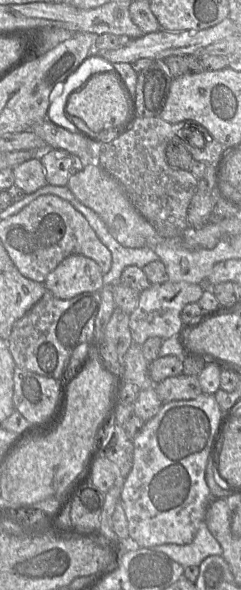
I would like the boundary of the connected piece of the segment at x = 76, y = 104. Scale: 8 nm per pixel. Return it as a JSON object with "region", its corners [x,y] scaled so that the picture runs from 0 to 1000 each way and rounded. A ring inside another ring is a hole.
{"region":[[[461,127],[402,129],[332,156],[295,158],[270,190],[332,200],[382,227],[494,215],[531,200],[523,169]]]}

